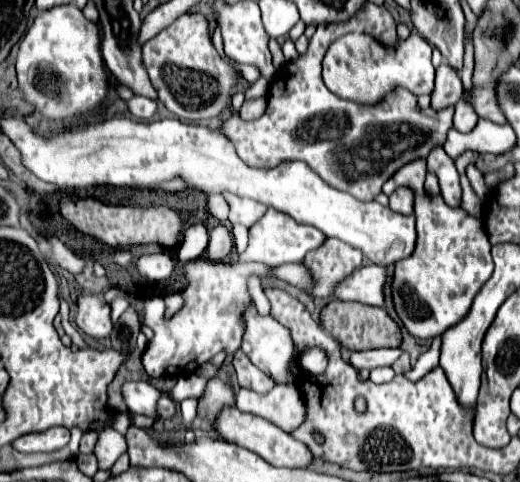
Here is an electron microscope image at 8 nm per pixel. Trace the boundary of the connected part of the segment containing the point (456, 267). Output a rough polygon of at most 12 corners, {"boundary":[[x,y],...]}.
{"boundary":[[425,161],[383,185],[415,191],[419,239],[395,265],[411,335],[465,319],[493,273],[481,219],[423,189]]}

